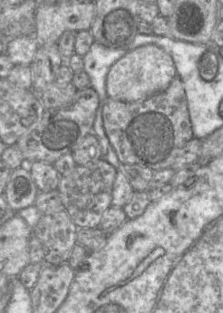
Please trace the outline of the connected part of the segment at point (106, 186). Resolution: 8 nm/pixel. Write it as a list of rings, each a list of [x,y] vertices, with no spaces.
[[[99,159],[86,165],[76,165],[68,174],[60,176],[57,191],[66,212],[77,228],[99,228],[103,214],[112,206],[113,185],[117,172],[118,170],[114,166]]]

